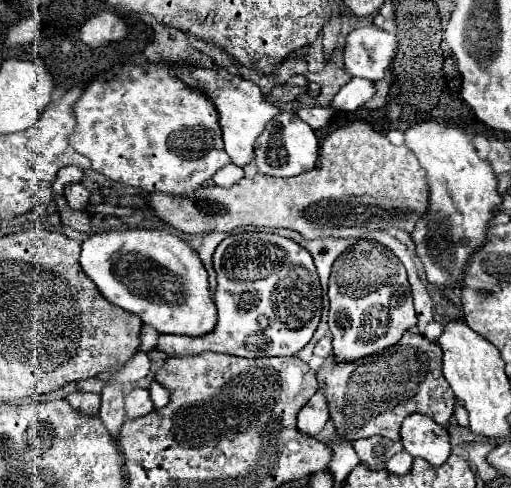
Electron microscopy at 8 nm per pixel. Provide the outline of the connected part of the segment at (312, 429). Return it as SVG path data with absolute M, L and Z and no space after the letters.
M321 392L313 394L313 398L297 414L299 430L309 436L317 436L327 420L329 420L329 410L327 410L325 396Z

